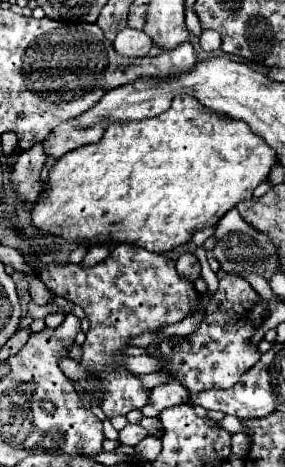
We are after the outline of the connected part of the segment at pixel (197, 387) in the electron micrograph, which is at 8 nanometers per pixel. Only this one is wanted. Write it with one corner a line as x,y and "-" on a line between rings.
219,272
219,290
211,296
211,304
205,310
199,330
185,340
177,340
175,336
159,338
149,346
149,354
165,356
165,368
171,370
175,378
183,378
183,384
193,394
201,390
225,390
231,388
239,376
259,360
257,346
247,344
247,340
267,316
267,304
261,304
259,294
251,288
249,282
241,280
235,274

